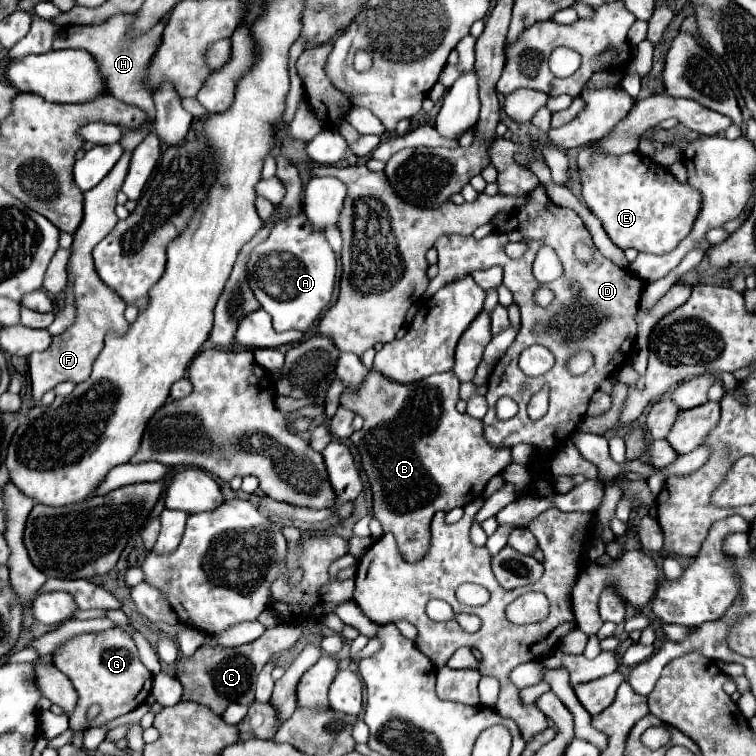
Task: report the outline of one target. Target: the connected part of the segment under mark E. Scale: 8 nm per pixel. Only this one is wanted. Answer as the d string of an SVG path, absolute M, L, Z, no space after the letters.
M591 147L582 148L577 157L582 172L582 200L602 222L610 240L626 248L648 254L672 252L684 240L700 212L700 194L688 184L680 184L668 168L652 158L630 152L622 156L592 156Z

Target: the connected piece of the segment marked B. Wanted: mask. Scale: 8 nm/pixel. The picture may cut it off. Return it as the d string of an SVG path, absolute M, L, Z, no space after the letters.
M370 370L370 372L366 374L366 378L362 380L362 386L360 386L358 390L354 390L354 392L342 392L342 396L340 396L340 404L342 404L344 408L348 408L348 410L352 410L352 412L356 412L356 414L360 414L360 416L364 416L364 426L362 426L358 432L354 432L354 434L350 436L350 440L352 440L352 444L356 446L356 450L360 452L362 470L366 472L368 482L370 482L374 518L382 524L384 532L394 534L394 538L396 538L396 542L398 542L398 548L400 548L402 556L404 556L408 562L420 560L420 558L424 556L424 552L428 550L428 544L430 544L430 522L432 522L432 516L434 516L438 510L450 512L450 510L456 508L456 506L466 506L466 504L470 504L472 500L480 498L480 496L482 496L482 490L484 490L484 486L486 486L486 482L488 482L492 476L500 474L500 472L512 462L512 458L510 458L510 448L494 448L494 446L490 446L490 444L484 440L482 422L480 422L480 420L474 420L474 418L470 418L468 414L460 414L460 412L456 410L458 386L460 386L460 382L458 382L458 378L456 378L452 372L432 374L430 378L424 378L424 380L418 380L418 382L400 384L400 382L394 382L394 380L386 378L384 374L378 374L376 370Z

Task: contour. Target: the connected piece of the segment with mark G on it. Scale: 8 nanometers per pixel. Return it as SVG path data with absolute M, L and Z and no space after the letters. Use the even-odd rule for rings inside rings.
M120 628L72 636L70 640L62 642L56 648L54 660L56 660L56 668L70 678L74 690L78 692L78 704L70 712L70 726L74 728L102 724L106 720L128 714L140 704L144 704L146 698L150 696L152 674L142 666L134 640ZM92 704L100 704L102 710L96 718L90 720L88 708Z

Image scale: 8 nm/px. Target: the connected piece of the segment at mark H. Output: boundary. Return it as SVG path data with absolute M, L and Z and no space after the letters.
M118 14L118 16L112 16L110 20L106 20L104 24L96 24L96 26L76 26L76 24L70 24L70 26L62 26L58 30L58 36L54 40L54 50L62 50L62 48L78 48L78 50L86 50L88 54L92 54L92 58L96 60L98 64L98 70L100 74L104 76L104 82L106 82L106 90L118 98L120 102L126 102L130 106L138 106L140 110L146 110L146 116L148 116L148 122L146 126L138 128L138 130L126 130L120 138L122 142L122 150L134 150L146 134L150 134L150 124L154 122L154 102L152 102L152 92L148 92L142 84L144 80L144 70L152 58L152 54L156 52L158 44L162 42L162 22L158 22L152 30L148 30L146 34L142 34L140 38L136 38L134 42L126 44L124 40L124 32L126 28L132 24L134 20L134 14Z

